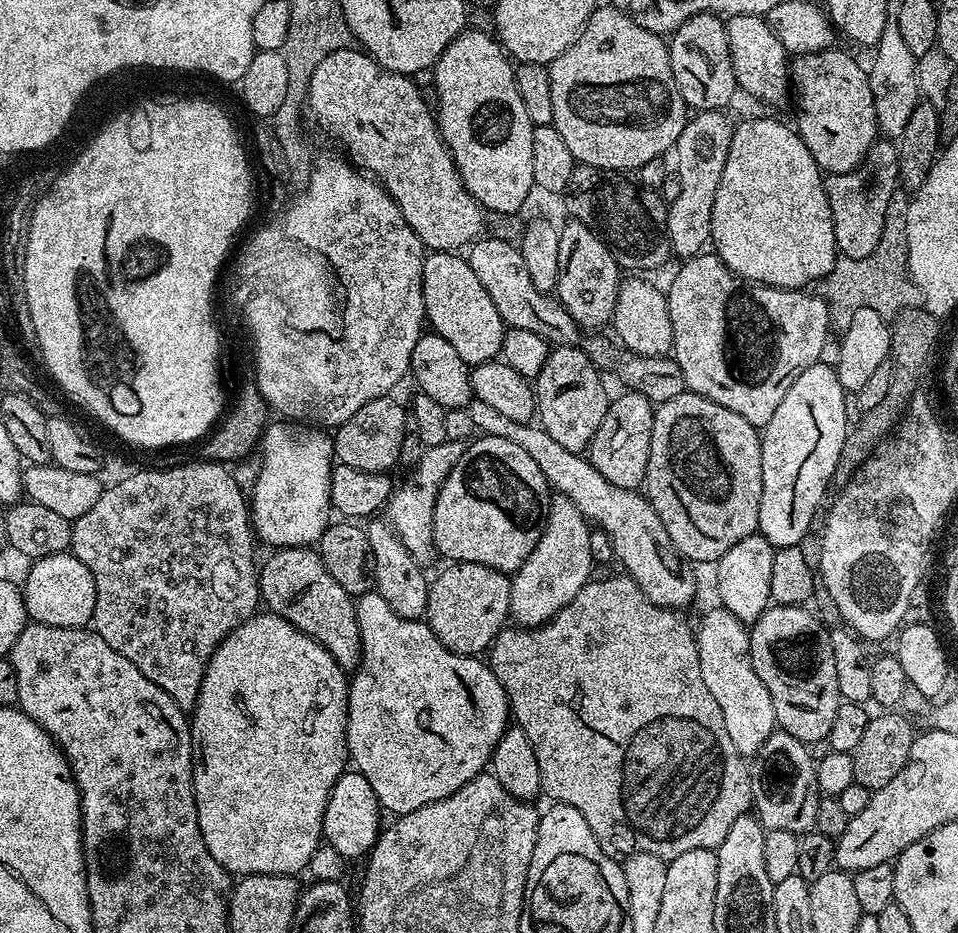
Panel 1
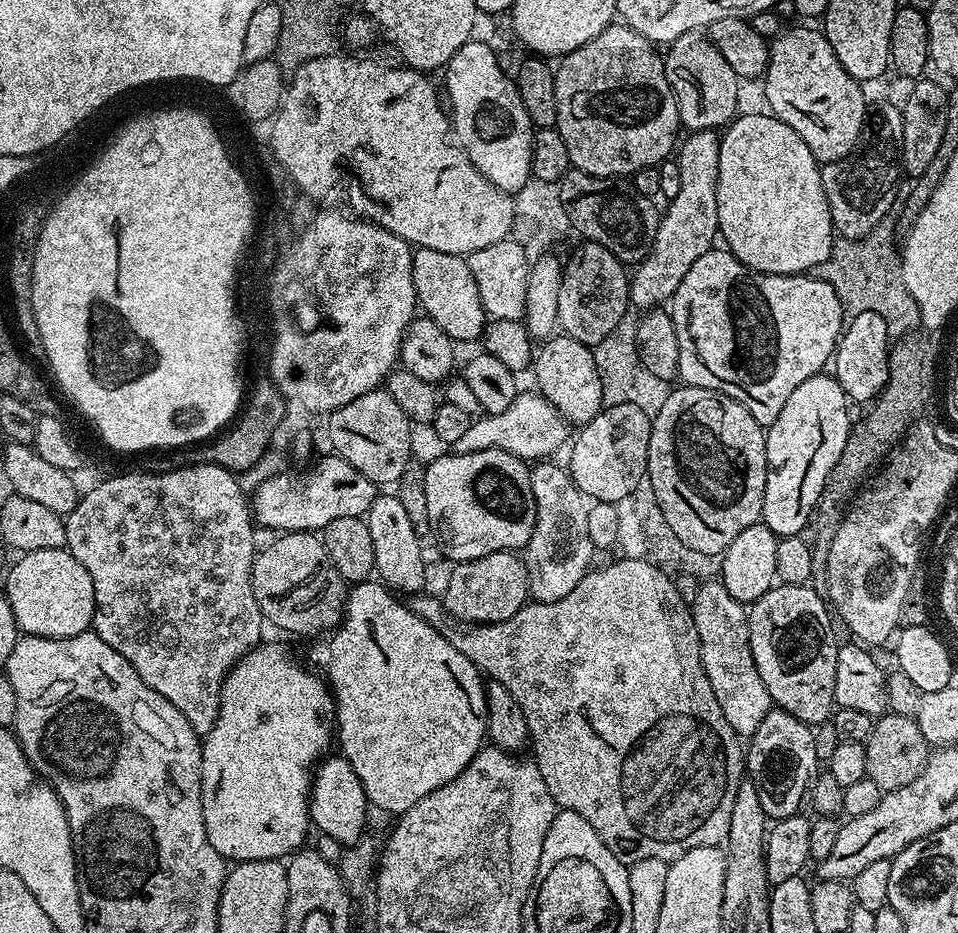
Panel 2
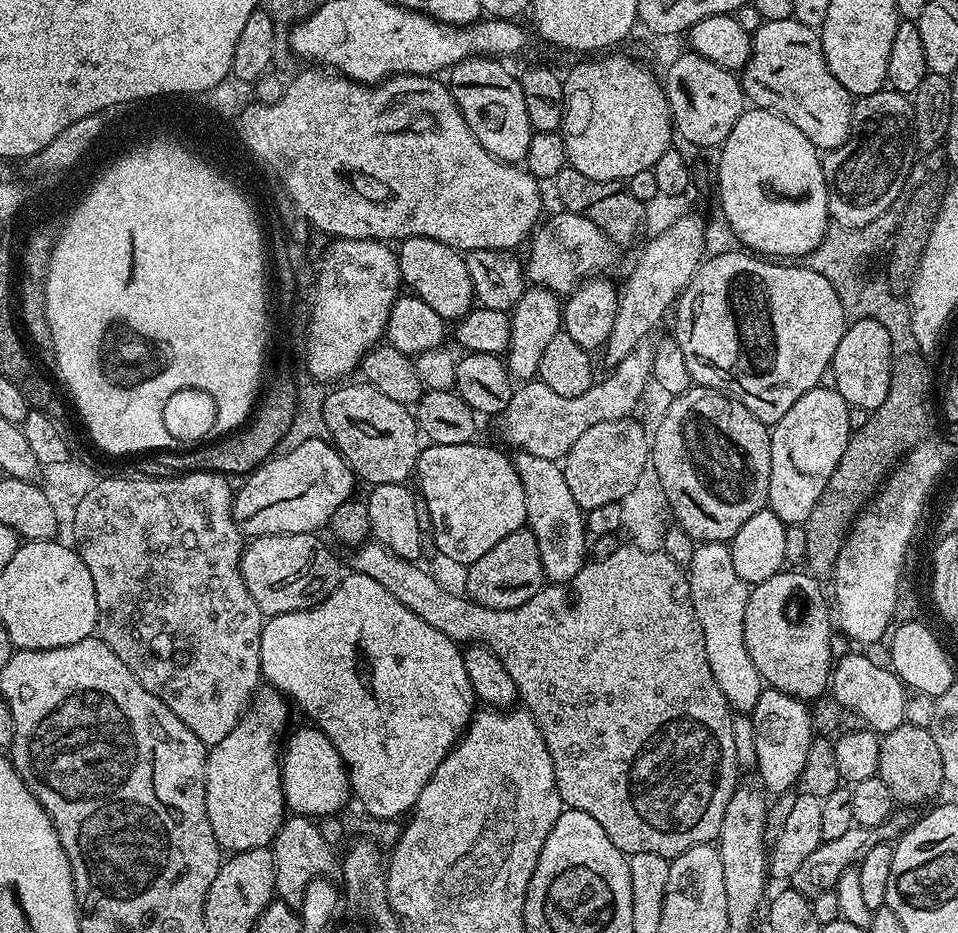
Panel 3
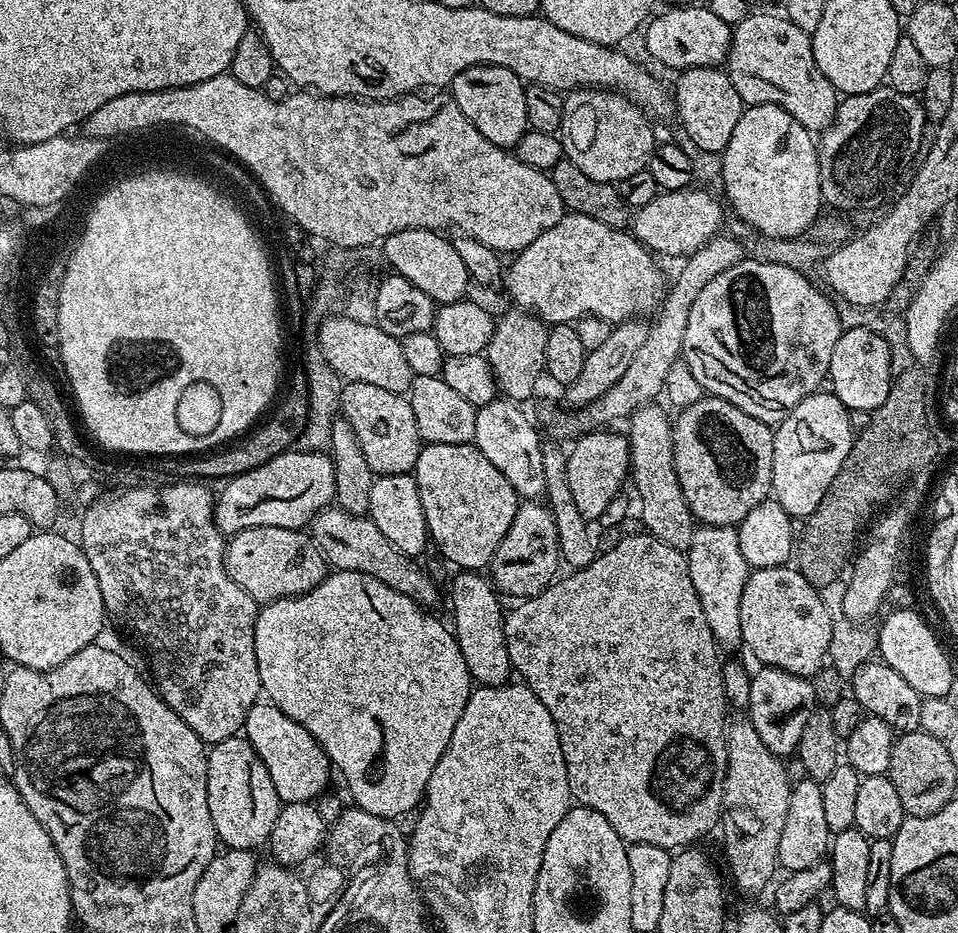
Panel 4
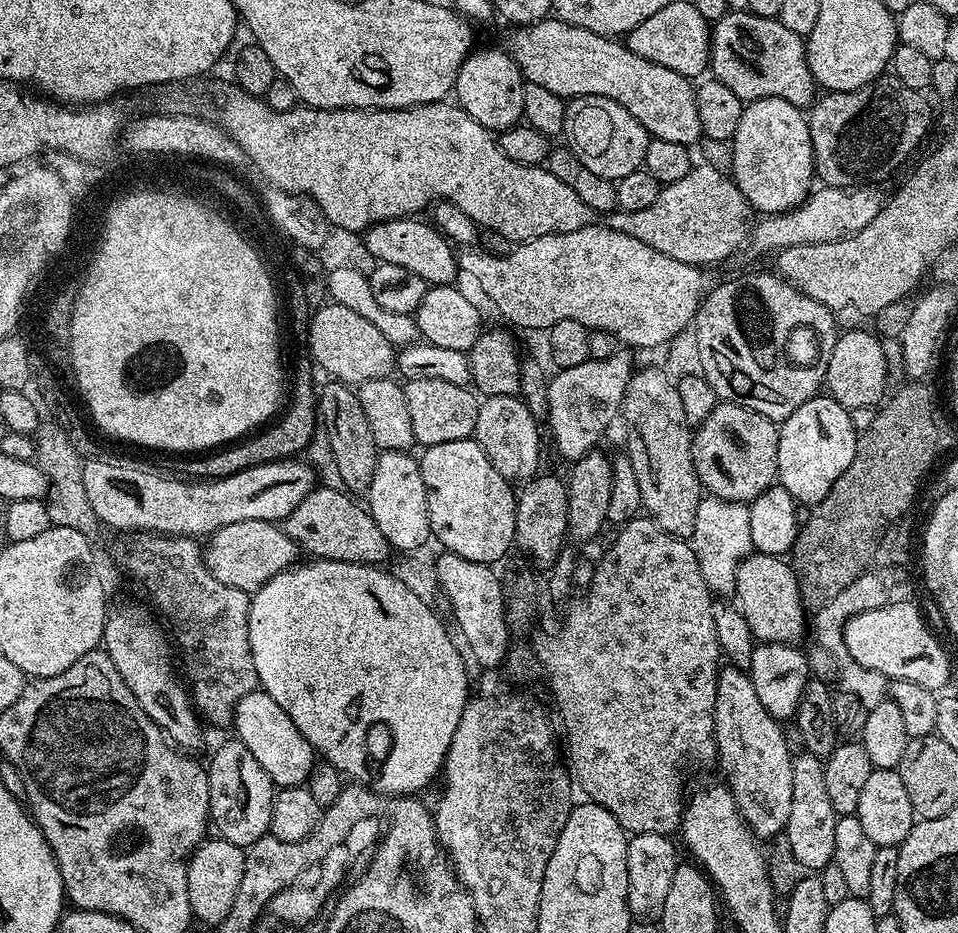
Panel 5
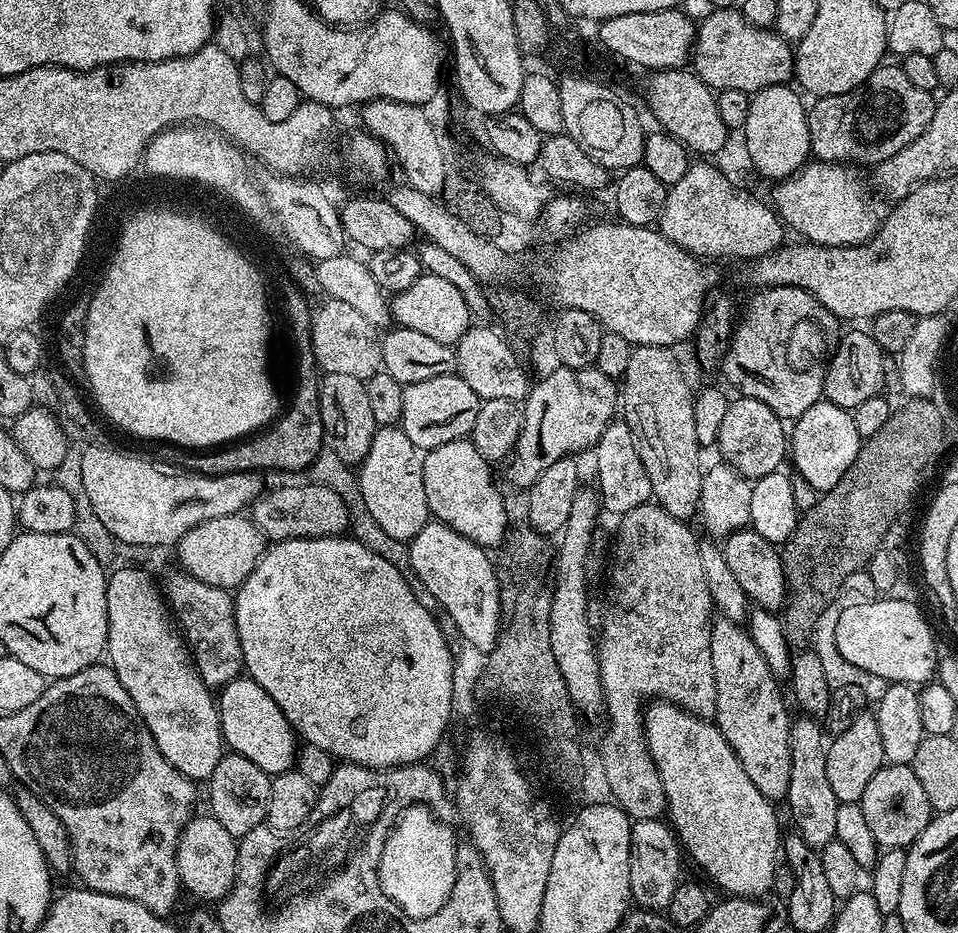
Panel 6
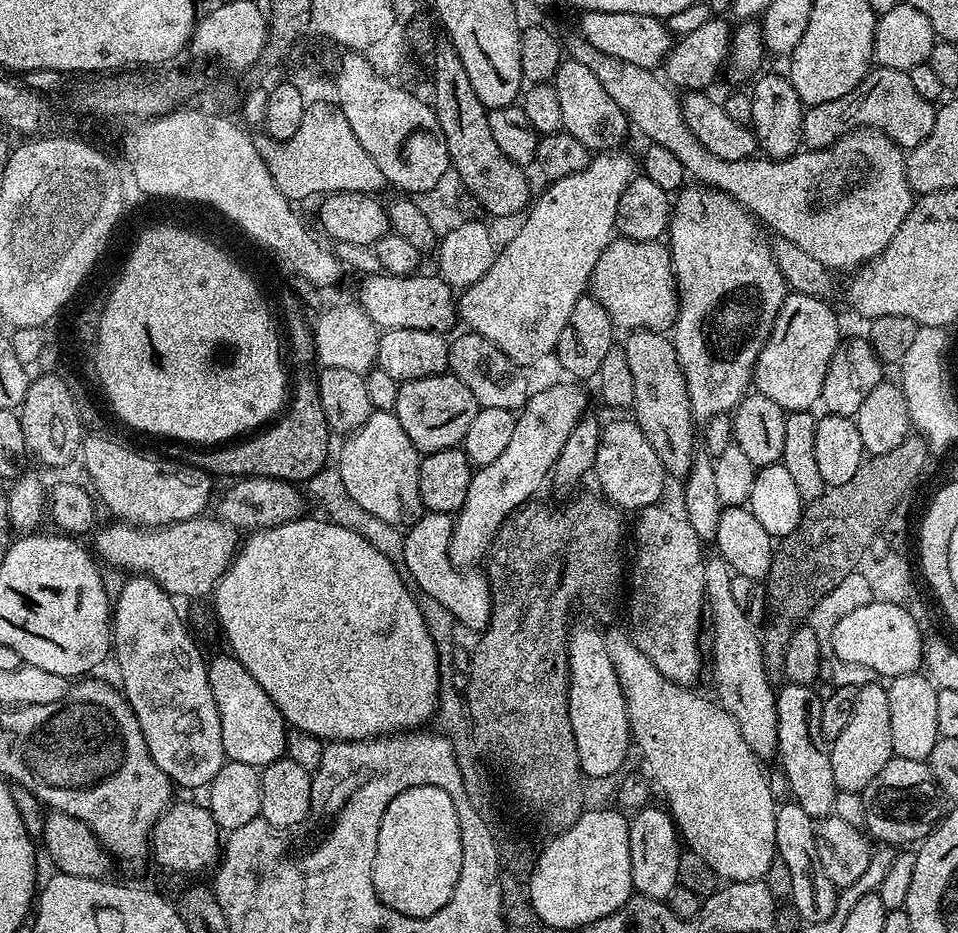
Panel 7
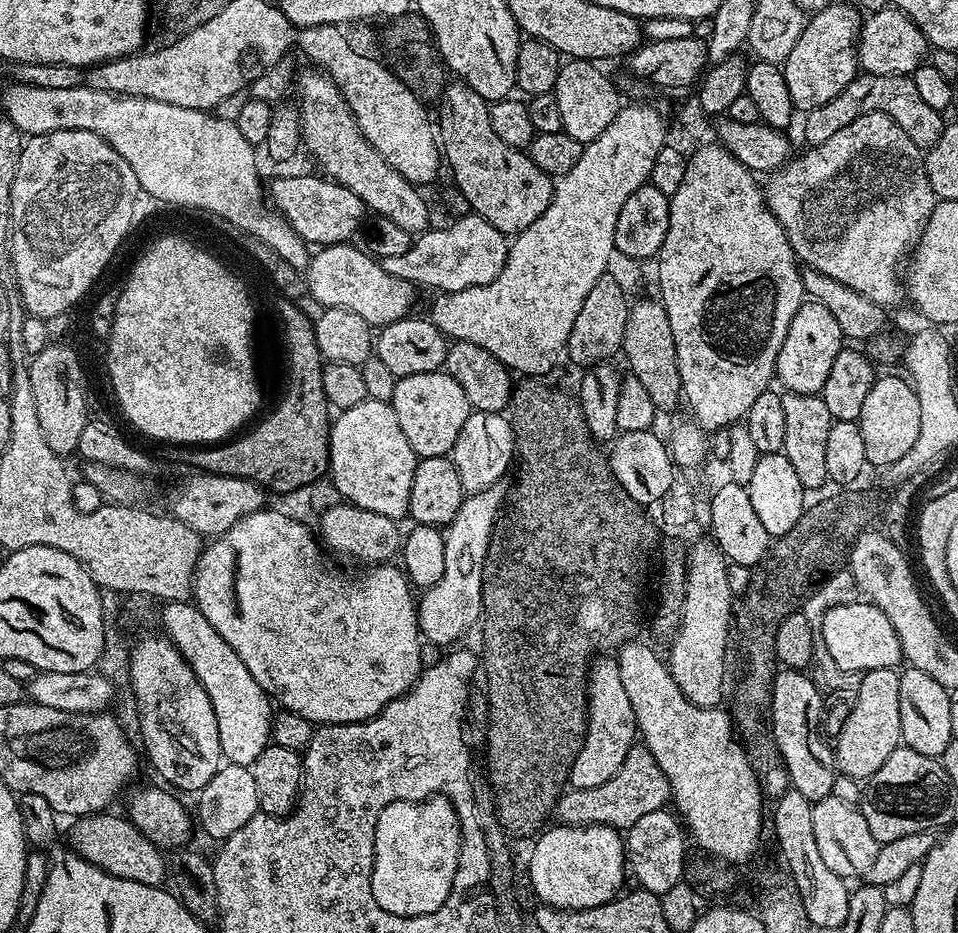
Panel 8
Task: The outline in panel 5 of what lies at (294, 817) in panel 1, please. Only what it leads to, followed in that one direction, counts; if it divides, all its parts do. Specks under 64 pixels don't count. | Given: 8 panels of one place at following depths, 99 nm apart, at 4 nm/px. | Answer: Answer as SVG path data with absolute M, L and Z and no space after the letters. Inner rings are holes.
M229 738L220 749L212 756L212 761L207 761L208 785L210 786L210 813L211 823L221 837L237 844L239 848L247 850L252 844L258 842L258 838L269 835L272 826L272 802L274 799L274 785L271 778L258 766L254 754L246 750L246 746L240 740Z

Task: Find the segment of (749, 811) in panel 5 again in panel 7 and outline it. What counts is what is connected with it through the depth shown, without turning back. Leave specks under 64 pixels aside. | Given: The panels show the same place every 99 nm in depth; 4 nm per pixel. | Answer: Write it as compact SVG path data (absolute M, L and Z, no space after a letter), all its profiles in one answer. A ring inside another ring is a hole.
M715 548L711 549L706 555L704 560L704 593L705 593L705 601L706 608L710 615L710 620L712 616L712 628L714 630L714 634L712 636L712 658L714 660L714 678L716 680L716 684L718 686L718 694L716 694L717 701L723 706L724 709L727 710L732 717L734 717L735 722L738 723L739 730L742 731L742 736L746 739L747 744L750 746L752 750L754 750L757 757L761 760L767 760L768 757L772 755L772 757L777 753L779 749L777 744L777 706L776 706L776 690L773 686L772 681L768 676L768 671L765 668L765 658L764 658L764 649L763 649L763 641L759 631L756 629L755 623L752 623L749 618L747 618L745 612L742 608L738 607L736 600L734 600L734 596L732 596L732 584L731 580L733 577L733 572L729 566L729 563L726 562L725 558L719 551Z

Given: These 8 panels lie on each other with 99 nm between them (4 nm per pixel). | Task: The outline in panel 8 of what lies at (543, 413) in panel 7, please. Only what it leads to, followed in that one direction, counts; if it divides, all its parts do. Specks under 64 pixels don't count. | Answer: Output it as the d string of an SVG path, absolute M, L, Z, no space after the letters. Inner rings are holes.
M501 482L481 492L465 495L458 514L443 529L444 565L442 578L430 588L423 589L418 600L420 635L432 644L452 644L460 640L472 627L482 620L482 574L486 566L486 554L490 546L496 520L507 501L510 491L507 483Z

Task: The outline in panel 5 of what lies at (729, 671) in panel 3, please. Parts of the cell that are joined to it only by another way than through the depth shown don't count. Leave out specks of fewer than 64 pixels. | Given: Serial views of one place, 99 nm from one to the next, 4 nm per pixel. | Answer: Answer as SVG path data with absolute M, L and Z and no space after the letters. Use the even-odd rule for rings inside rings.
M705 495L697 508L690 543L709 590L720 598L731 597L736 590L738 566L753 551L748 504Z

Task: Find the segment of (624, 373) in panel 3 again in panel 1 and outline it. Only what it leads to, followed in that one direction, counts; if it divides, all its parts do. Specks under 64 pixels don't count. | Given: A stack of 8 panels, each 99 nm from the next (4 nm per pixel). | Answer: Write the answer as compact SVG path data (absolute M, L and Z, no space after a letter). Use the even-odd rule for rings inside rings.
M447 440L438 446L424 448L416 469L408 476L408 481L401 488L399 485L393 491L392 497L388 499L386 519L398 534L402 546L406 546L406 550L410 550L412 556L424 558L428 551L430 553L433 551L434 506L438 502L442 482L446 482L450 470L458 462L458 458L462 458L465 447L466 444L463 440Z

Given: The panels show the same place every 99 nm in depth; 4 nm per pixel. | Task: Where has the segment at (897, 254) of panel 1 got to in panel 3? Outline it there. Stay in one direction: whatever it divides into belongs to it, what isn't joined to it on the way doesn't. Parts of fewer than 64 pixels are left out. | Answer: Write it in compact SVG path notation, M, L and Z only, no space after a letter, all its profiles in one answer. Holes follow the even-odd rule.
M891 211L874 218L874 222L866 222L866 226L861 228L829 227L822 242L806 257L806 264L818 274L822 274L822 278L826 278L826 282L830 282L830 286L834 286L845 313L849 317L857 320L882 322L882 326L886 326L886 330L890 334L893 353L897 357L901 357L907 356L917 349L916 339L912 333L912 310L908 306L907 299L892 292L883 279L871 280L870 277L860 273L864 268L864 263L880 247L881 251L889 243L890 237L896 232L897 219L897 213Z

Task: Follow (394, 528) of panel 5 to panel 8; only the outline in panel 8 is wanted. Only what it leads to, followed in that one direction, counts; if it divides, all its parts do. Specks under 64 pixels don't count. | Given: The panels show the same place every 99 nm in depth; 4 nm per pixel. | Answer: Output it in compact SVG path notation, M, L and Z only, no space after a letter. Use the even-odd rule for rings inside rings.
M363 400L358 406L350 406L339 413L340 417L332 420L332 433L328 439L328 462L332 485L340 491L347 503L362 510L374 510L374 514L386 514L386 518L397 522L408 516L410 506L410 486L414 486L414 470L418 458L398 426L391 403L387 400Z

